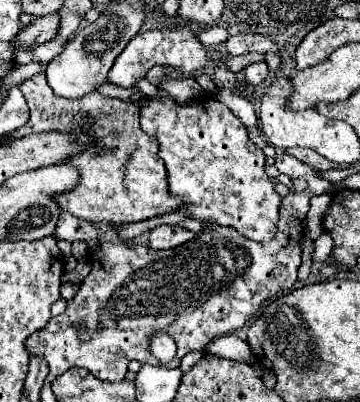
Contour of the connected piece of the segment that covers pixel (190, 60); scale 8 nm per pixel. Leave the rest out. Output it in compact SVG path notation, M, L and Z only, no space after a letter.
M178 25L174 29L160 29L160 31L142 31L116 57L116 63L110 71L108 81L122 87L130 87L136 83L136 79L146 75L148 69L154 65L166 65L182 73L192 73L192 71L202 69L208 63L208 59L210 57L208 57L206 47L202 47L202 43L192 35L192 31L186 25Z

